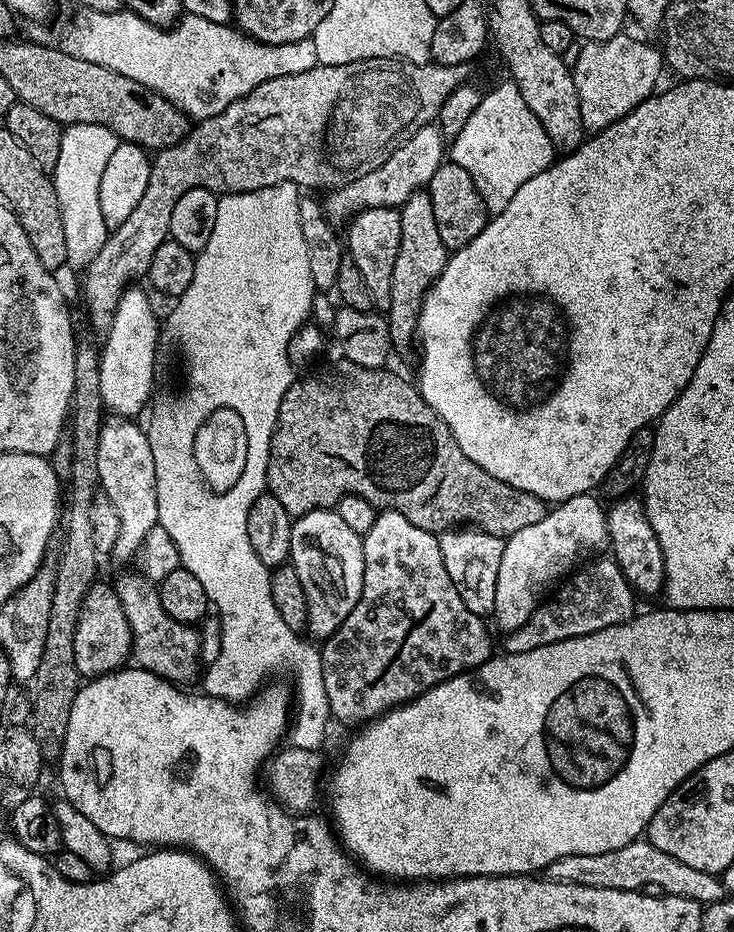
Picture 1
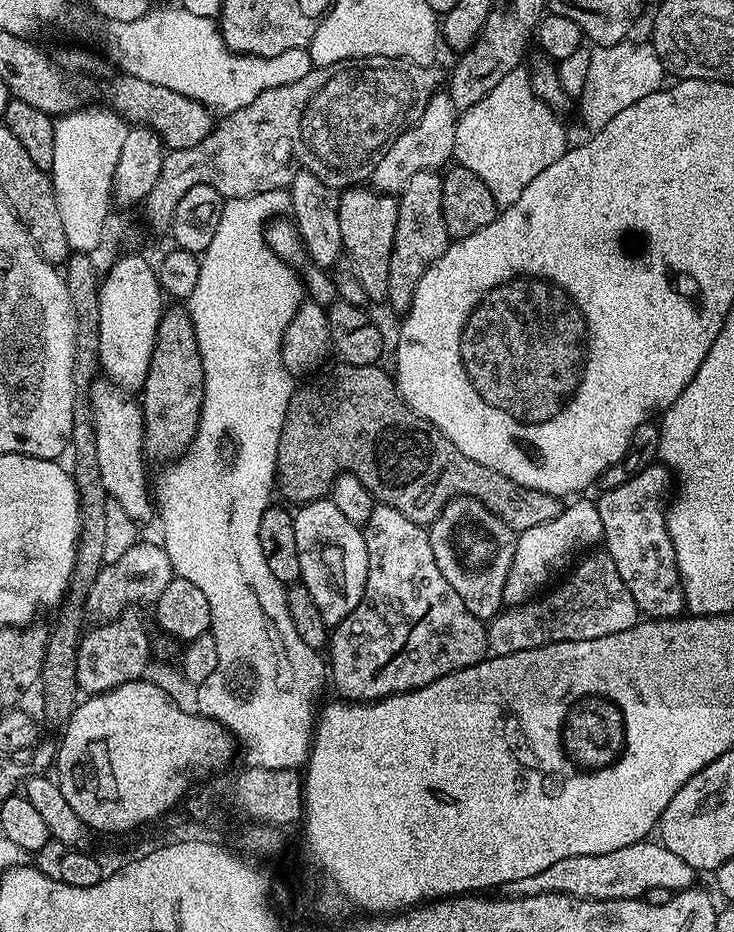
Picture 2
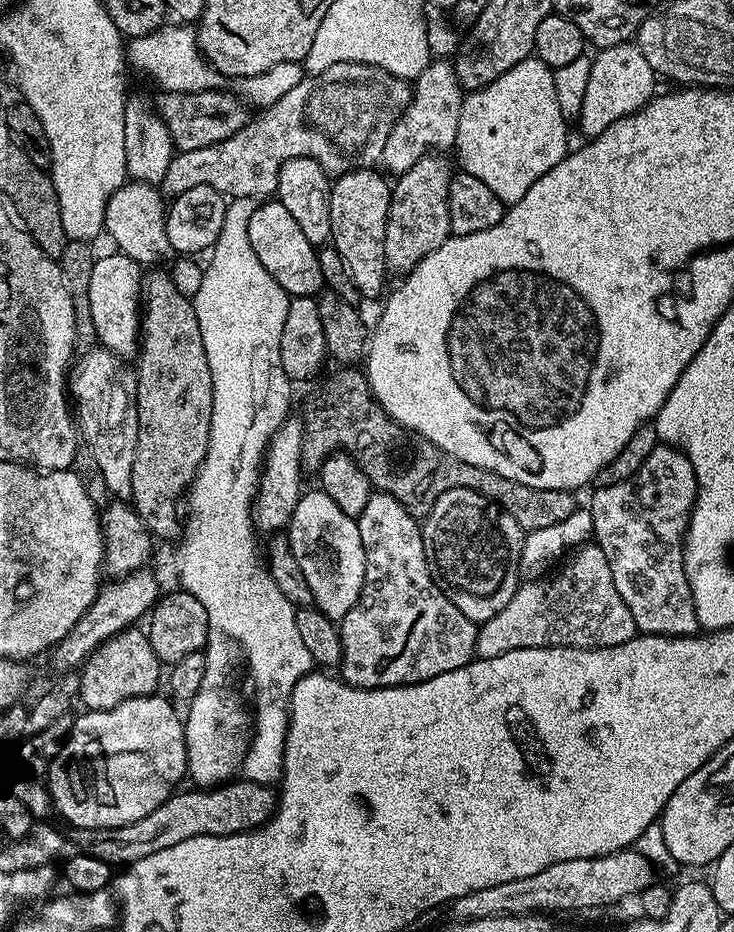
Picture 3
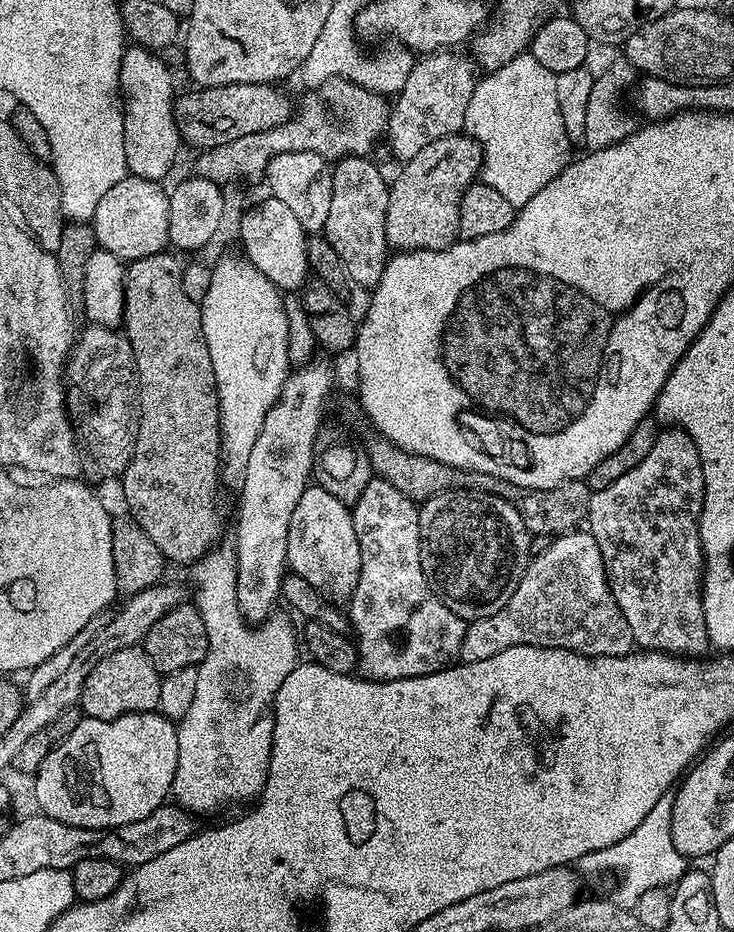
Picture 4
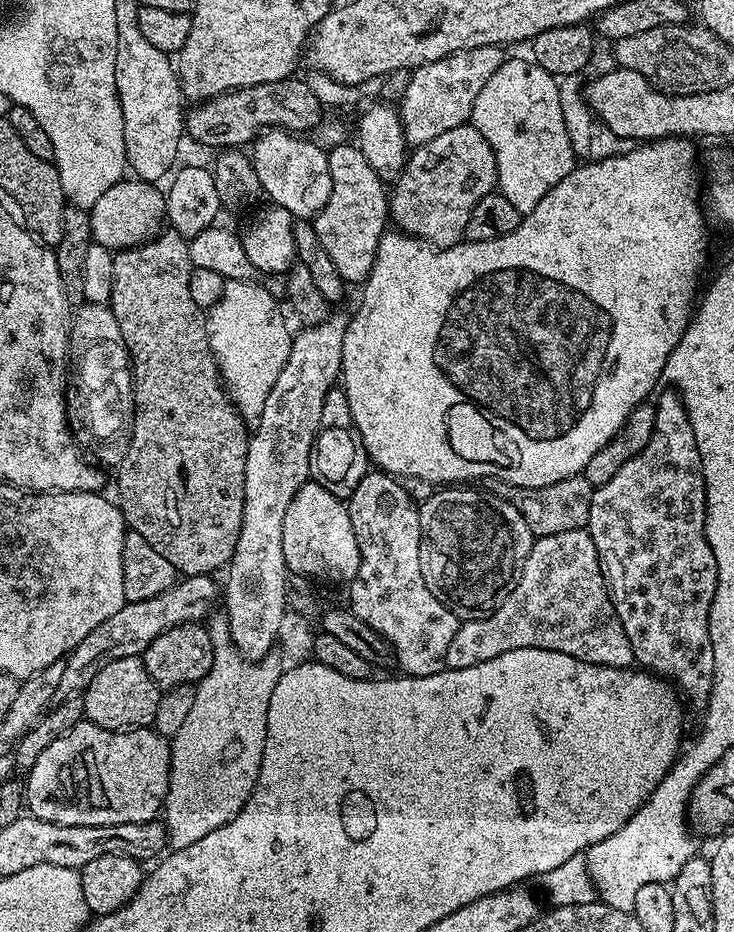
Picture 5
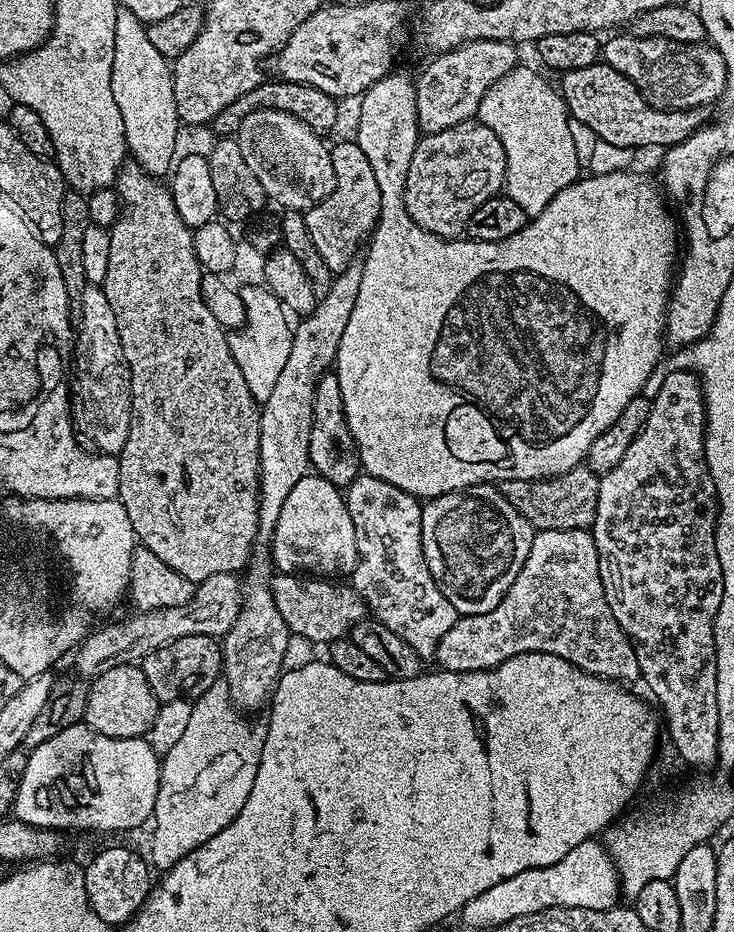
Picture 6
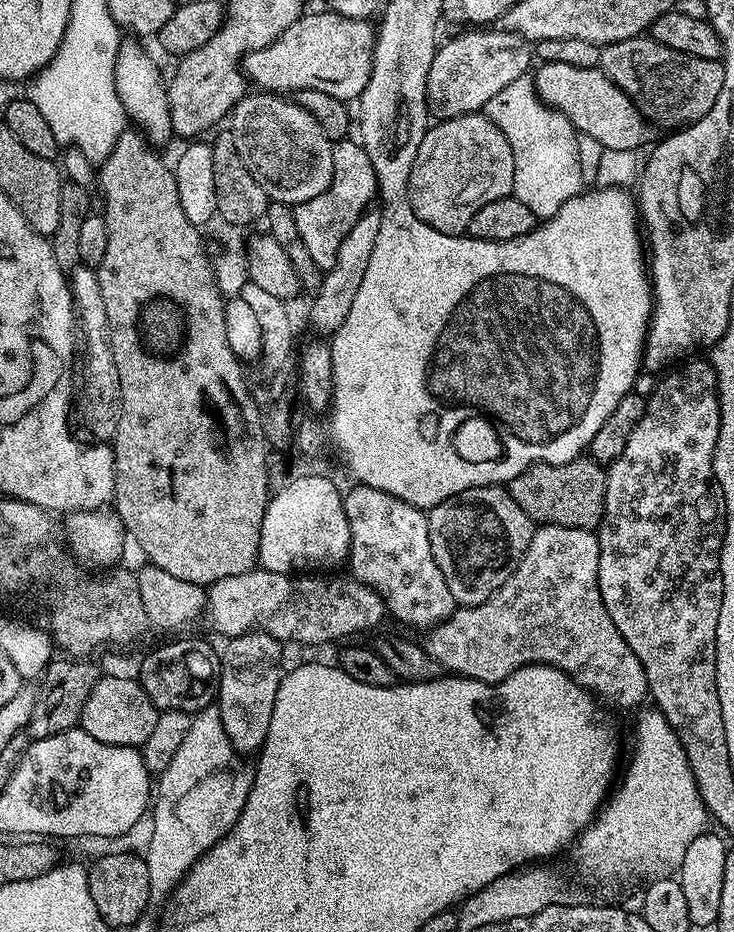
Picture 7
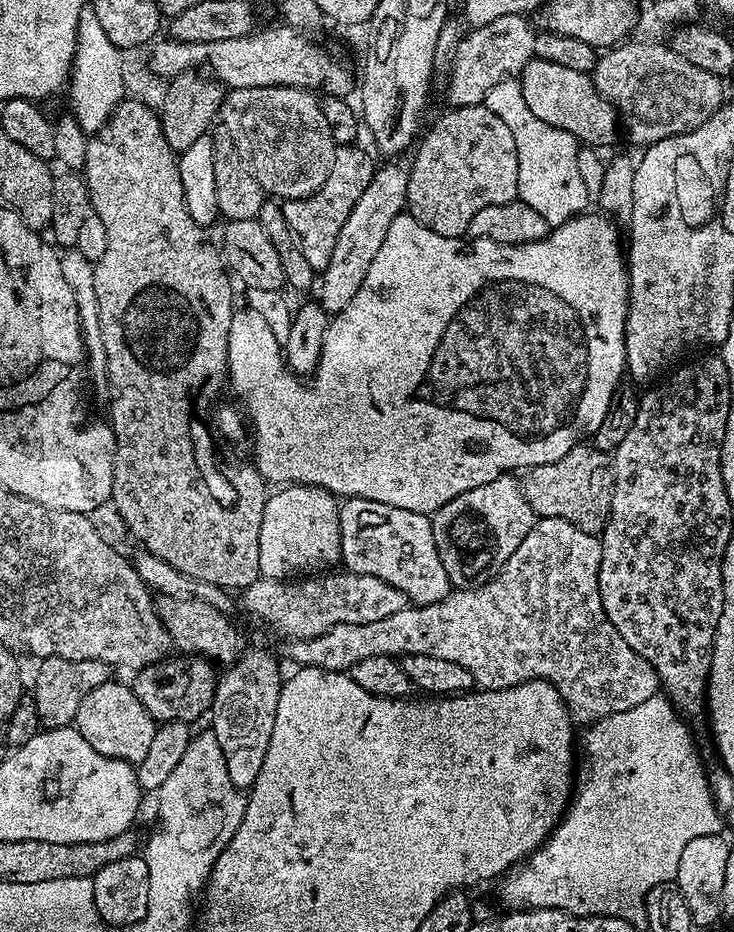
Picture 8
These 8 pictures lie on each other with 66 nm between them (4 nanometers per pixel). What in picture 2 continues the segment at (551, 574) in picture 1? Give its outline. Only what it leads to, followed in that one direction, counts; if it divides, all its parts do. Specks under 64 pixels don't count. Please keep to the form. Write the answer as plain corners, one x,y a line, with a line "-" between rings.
584,498
573,499
569,508
568,505
561,507
558,518
542,522
542,526
534,526
517,535
514,556
510,562
510,574
506,578
505,605
527,604
541,591
540,584
546,583
551,576
559,577
577,557
595,549
601,543
604,531
595,503
591,499
580,499

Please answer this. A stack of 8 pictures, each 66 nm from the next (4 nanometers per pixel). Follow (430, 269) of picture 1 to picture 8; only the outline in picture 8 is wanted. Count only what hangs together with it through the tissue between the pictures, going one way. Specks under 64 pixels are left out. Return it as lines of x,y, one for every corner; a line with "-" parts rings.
483,104
453,107
432,129
423,135
416,158
408,171
407,211
422,226
434,230
434,234
463,237
470,226
470,218
485,206
502,206
518,197
518,146
514,146
514,134
506,122
498,118

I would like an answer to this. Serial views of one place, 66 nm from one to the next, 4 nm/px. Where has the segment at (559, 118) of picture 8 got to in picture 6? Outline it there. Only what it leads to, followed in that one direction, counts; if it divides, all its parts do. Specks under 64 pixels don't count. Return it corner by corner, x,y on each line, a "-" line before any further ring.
603,62
586,66
586,70
563,73
558,80
558,91
566,102
571,119
590,126
598,140
633,150
648,147
667,150
690,138
690,134
703,128
710,120
707,107
686,110
652,107
630,78
618,74
618,70

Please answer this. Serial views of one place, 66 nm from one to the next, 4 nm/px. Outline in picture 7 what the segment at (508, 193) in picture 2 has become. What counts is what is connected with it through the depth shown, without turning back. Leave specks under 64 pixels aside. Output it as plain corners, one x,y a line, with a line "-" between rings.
525,74
522,78
510,82
510,86
498,90
498,94
494,94
490,102
486,102
482,112
490,118
490,122
494,122
494,126
498,126
498,130
502,130
502,134
506,134
510,150
514,150
512,195
518,198
518,202
530,206
530,210
537,218
558,214
558,210
562,210
562,206
570,202
570,198
585,191
581,163
578,162
577,130
570,122
570,118
566,118
564,114
542,102
542,98
536,92
535,79
531,75

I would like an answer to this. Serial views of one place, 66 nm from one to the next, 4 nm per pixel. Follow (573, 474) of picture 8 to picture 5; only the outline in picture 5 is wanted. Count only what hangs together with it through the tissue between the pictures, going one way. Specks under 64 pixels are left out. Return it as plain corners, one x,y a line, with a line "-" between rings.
583,474
562,478
545,488
523,488
498,480
491,485
490,491
493,496
510,502
510,506
514,506
518,514
522,514
522,519
526,521
526,526
530,526
533,537
566,534
566,530
584,530
588,527
594,489

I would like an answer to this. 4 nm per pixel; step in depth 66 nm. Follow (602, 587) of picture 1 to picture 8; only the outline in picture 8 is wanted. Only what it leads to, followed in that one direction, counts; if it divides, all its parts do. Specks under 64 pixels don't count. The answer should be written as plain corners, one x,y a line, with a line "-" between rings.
542,516
530,534
522,538
522,546
510,554
504,567
479,588
457,588
438,602
403,608
379,622
330,626
321,636
292,640
288,656
296,666
342,672
351,670
354,662
362,658
434,655
464,666
484,690
518,686
527,680
548,680
558,690
573,721
591,726
610,714
622,714
622,710
631,710
646,702
646,698
657,695
662,688
654,666
630,650
626,638
622,638
622,634
614,630
614,622
606,618
598,586
601,562
599,535
578,530
578,526
566,522
566,518

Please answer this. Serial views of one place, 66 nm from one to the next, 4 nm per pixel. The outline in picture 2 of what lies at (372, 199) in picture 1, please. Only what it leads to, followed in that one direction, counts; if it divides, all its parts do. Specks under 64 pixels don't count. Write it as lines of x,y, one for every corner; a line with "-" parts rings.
447,94
433,96
428,101
422,118
411,128
405,128
398,139
388,145
383,158
376,163
370,181
371,187
378,192
398,194
404,189
406,182
414,178
414,174
443,169
453,159
457,119
457,110

